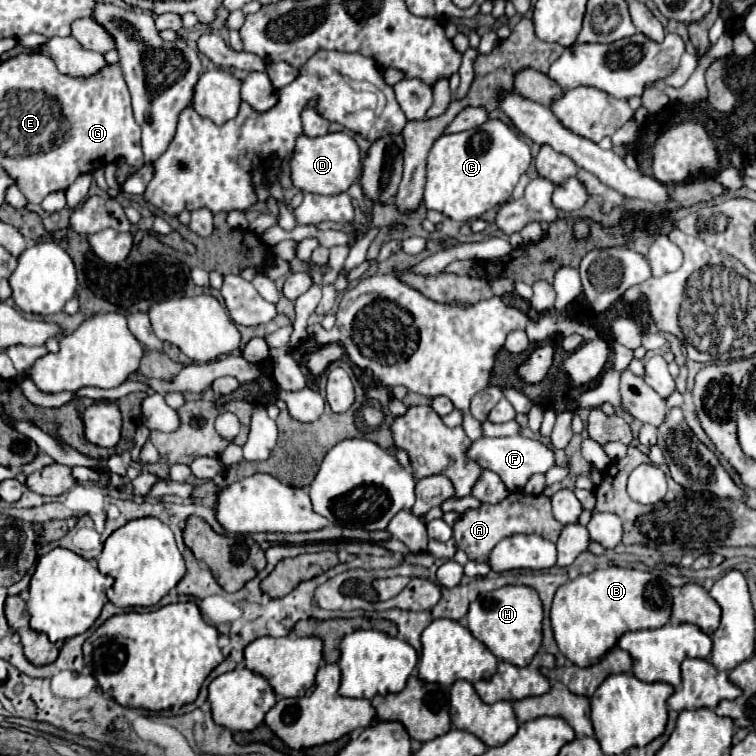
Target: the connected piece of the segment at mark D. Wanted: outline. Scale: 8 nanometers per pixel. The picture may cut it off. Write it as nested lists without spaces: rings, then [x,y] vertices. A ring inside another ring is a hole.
[[[346,132],[324,134],[318,138],[300,136],[296,140],[290,168],[292,168],[292,182],[298,190],[314,194],[342,194],[350,188],[350,184],[360,180],[362,174],[360,148],[354,142],[354,138],[348,136]]]

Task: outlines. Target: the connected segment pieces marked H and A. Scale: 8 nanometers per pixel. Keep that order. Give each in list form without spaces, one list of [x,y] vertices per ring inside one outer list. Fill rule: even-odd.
[[[504,586],[494,592],[482,594],[468,610],[468,630],[488,646],[500,660],[514,666],[528,666],[542,646],[542,620],[544,608],[538,592],[530,586]]]
[[[512,492],[506,500],[498,504],[482,504],[480,508],[470,508],[460,514],[460,518],[452,526],[454,538],[460,550],[466,552],[468,560],[476,562],[488,562],[488,556],[492,548],[514,534],[538,534],[542,538],[548,538],[550,542],[558,542],[560,532],[564,530],[564,524],[556,522],[550,510],[550,498],[540,496],[526,496],[524,492]]]

